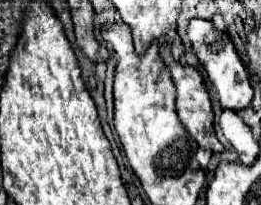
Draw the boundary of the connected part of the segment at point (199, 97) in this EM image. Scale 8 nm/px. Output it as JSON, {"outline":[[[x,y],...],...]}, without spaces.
{"outline":[[[173,57],[167,67],[177,87],[177,115],[183,127],[203,149],[221,153],[223,145],[213,131],[213,107],[205,79],[195,67],[183,65]]]}

